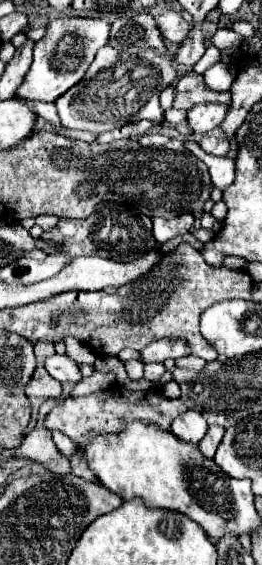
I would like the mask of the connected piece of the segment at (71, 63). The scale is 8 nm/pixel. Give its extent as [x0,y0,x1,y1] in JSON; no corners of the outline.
[18,17,110,101]

